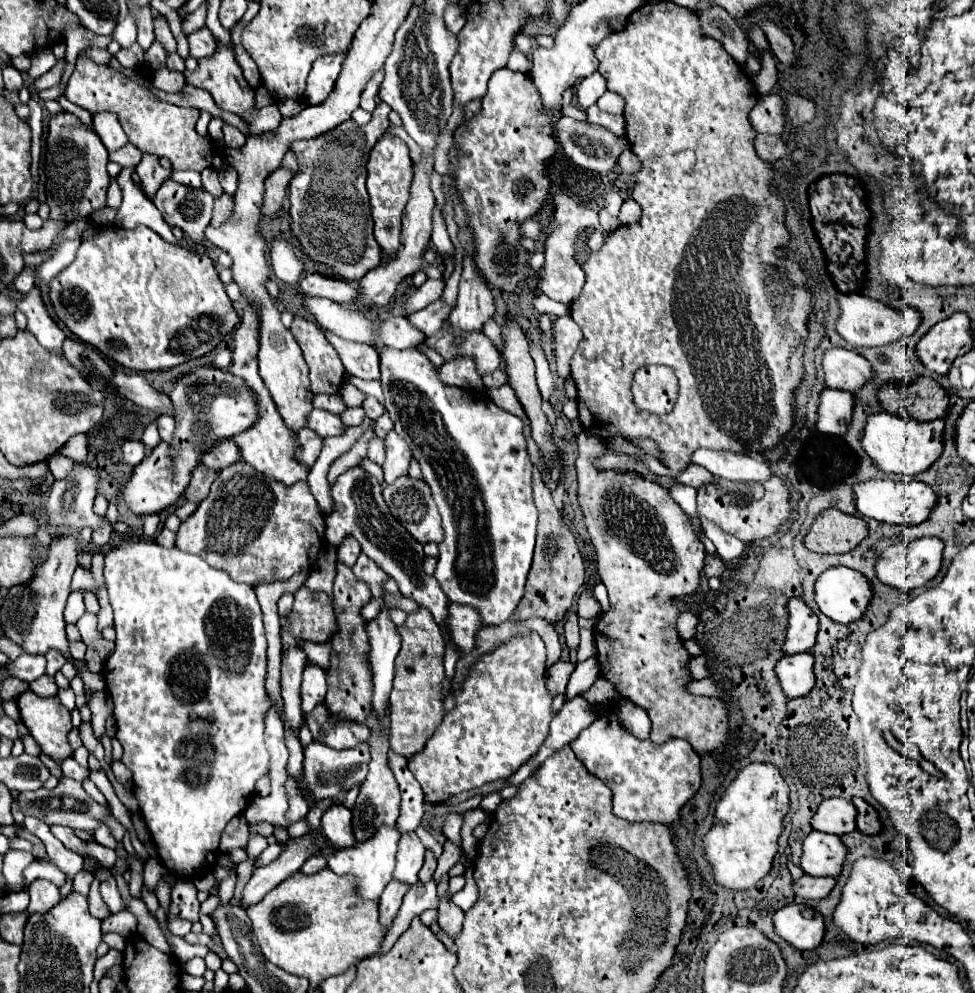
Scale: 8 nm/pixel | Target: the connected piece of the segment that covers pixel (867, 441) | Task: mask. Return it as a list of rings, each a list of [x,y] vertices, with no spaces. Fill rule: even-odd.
[[[880,412],[868,418],[868,424],[862,434],[862,446],[882,472],[916,476],[926,468],[930,468],[942,454],[942,432],[944,432],[944,420],[918,422],[908,416]]]

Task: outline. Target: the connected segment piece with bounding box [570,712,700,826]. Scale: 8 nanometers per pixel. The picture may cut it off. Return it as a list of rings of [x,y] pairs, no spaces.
[[[602,712],[592,726],[582,730],[580,736],[570,742],[570,748],[576,758],[586,766],[586,770],[600,778],[612,790],[612,812],[628,822],[660,822],[670,826],[680,820],[682,806],[700,788],[700,758],[688,742],[678,738],[670,738],[662,746],[656,746],[650,740],[640,742],[620,726],[614,712]]]

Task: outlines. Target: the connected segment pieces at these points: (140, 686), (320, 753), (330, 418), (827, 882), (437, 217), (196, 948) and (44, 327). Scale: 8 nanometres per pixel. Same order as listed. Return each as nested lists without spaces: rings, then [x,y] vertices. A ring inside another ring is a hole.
[[[126,542],[120,546],[114,546],[106,554],[106,566],[104,566],[104,580],[108,586],[108,598],[114,610],[114,628],[116,628],[116,648],[106,658],[106,670],[104,680],[106,688],[112,694],[114,700],[114,716],[118,720],[118,732],[116,738],[120,740],[124,754],[122,764],[132,772],[134,780],[134,794],[140,802],[140,814],[158,846],[158,854],[162,864],[176,874],[192,876],[200,868],[206,868],[210,864],[208,856],[218,850],[220,836],[224,832],[224,826],[238,814],[244,812],[244,808],[250,802],[250,794],[254,794],[254,784],[258,778],[262,778],[268,772],[268,752],[264,746],[264,718],[270,710],[270,700],[264,688],[266,682],[266,634],[262,624],[262,612],[254,594],[254,588],[248,584],[234,582],[226,572],[216,570],[208,566],[200,556],[180,552],[178,548],[162,548],[154,542]],[[216,712],[214,726],[206,726],[204,714]]]
[[[310,742],[304,748],[304,762],[302,762],[302,778],[296,778],[298,790],[304,794],[308,790],[310,800],[318,802],[324,798],[338,796],[340,790],[352,790],[354,786],[360,786],[368,774],[368,762],[370,762],[370,750],[368,744],[360,744],[354,750],[324,750],[324,744]]]
[[[312,410],[308,416],[308,428],[316,430],[322,438],[328,438],[328,436],[342,436],[348,426],[342,422],[340,416],[332,412]]]
[[[804,874],[794,884],[794,894],[802,896],[804,900],[822,900],[830,894],[834,884],[836,884],[836,878],[816,878],[816,876]]]
[[[434,208],[434,228],[432,228],[432,244],[436,246],[436,252],[440,254],[440,258],[444,254],[452,254],[454,252],[454,246],[448,238],[448,232],[446,232],[446,224],[444,224],[444,218],[440,214],[438,208]]]
[[[164,921],[164,923],[158,923],[160,928],[163,930],[164,934],[168,938],[168,941],[170,944],[172,944],[173,947],[173,954],[177,959],[180,959],[178,962],[180,963],[186,963],[188,960],[198,956],[201,958],[205,958],[207,953],[209,952],[209,948],[207,946],[202,945],[191,945],[188,944],[182,937],[177,937],[170,932],[168,932],[166,928],[167,922]]]
[[[34,286],[18,304],[18,310],[24,312],[24,316],[28,318],[28,330],[36,336],[36,340],[50,350],[62,350],[62,340],[66,338],[66,334],[58,328],[58,324],[50,318],[42,296],[40,296],[40,288]]]

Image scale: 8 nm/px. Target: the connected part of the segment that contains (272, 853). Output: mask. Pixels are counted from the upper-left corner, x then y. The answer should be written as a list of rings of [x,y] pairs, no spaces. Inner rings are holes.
[[[270,844],[258,858],[256,858],[256,862],[254,862],[254,868],[258,868],[258,866],[264,866],[264,864],[270,864],[274,858],[278,858],[280,856],[280,852],[284,850],[284,846],[280,846],[280,844]]]

